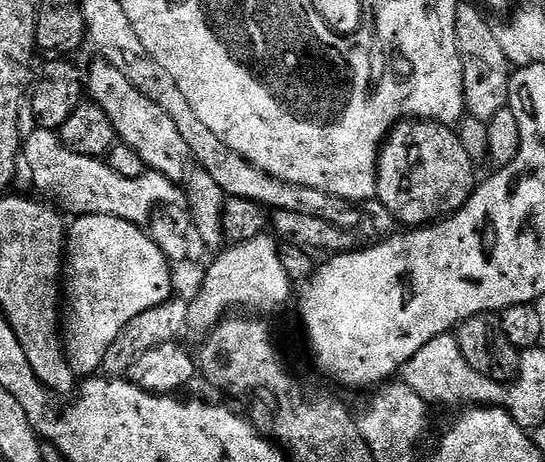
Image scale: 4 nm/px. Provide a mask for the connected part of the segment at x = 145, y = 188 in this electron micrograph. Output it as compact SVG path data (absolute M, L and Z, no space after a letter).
M37 127L28 137L26 134L21 157L17 170L18 184L34 183L41 192L53 197L65 210L71 212L71 215L109 215L141 227L148 224L157 209L176 204L181 197L169 179L159 172L148 170L137 179L117 175L104 160L69 151L60 140L58 132L51 129Z

